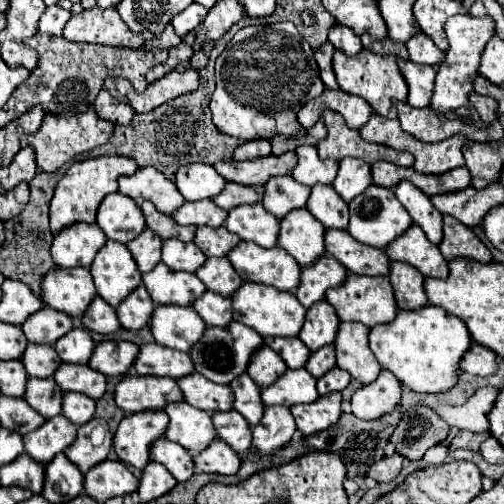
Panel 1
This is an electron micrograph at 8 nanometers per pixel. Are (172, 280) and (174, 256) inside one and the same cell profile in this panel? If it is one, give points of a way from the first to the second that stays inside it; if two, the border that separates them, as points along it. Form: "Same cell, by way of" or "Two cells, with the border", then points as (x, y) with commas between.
Two cells, with the border (161, 262), (164, 262), (170, 269), (172, 269), (172, 271), (181, 271), (196, 274)

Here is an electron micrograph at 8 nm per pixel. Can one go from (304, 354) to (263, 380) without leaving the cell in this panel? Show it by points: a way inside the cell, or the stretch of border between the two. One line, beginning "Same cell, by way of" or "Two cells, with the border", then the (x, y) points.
Two cells, with the border (265, 344), (276, 351), (289, 368)

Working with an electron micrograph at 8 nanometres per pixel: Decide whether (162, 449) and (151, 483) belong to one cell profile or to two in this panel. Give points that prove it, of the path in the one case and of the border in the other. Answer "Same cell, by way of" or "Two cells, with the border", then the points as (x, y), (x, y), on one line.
Two cells, with the border (151, 460), (164, 465), (179, 483)

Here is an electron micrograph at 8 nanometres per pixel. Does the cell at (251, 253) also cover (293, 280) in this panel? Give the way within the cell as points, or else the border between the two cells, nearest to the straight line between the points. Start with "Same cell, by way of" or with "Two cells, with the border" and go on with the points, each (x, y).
Same cell, by way of (271, 254)

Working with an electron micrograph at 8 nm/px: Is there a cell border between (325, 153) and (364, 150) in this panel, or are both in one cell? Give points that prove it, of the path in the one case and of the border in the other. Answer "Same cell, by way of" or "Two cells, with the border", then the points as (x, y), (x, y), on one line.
Same cell, by way of (344, 151)

